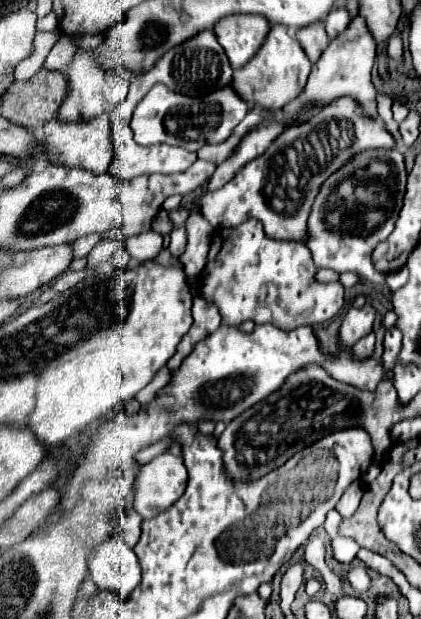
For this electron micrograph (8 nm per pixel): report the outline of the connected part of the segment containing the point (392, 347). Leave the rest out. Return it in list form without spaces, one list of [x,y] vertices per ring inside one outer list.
[[[391,327],[391,329],[387,329],[387,333],[385,333],[385,351],[383,351],[383,361],[385,361],[385,365],[391,365],[391,363],[395,363],[395,357],[399,355],[399,349],[401,349],[401,329],[399,327]]]

